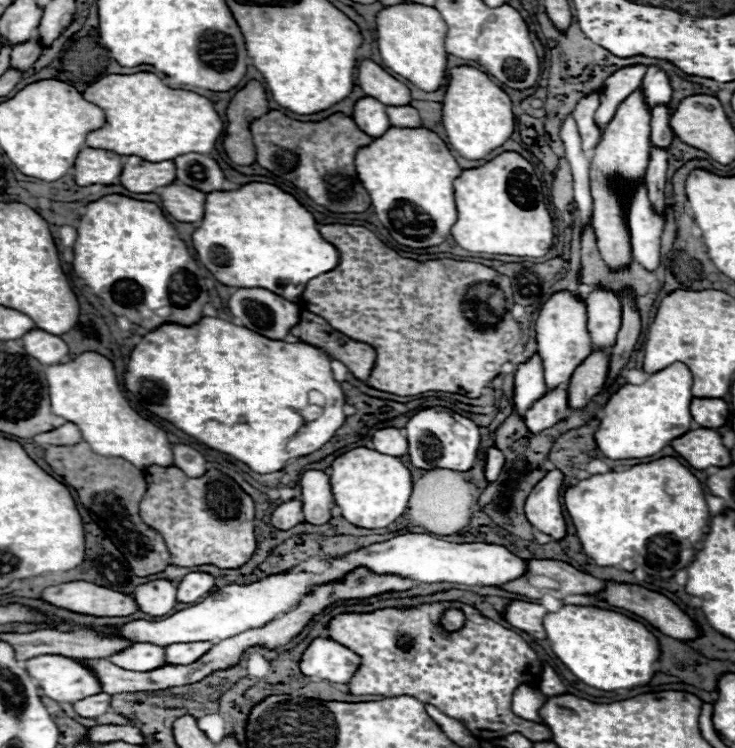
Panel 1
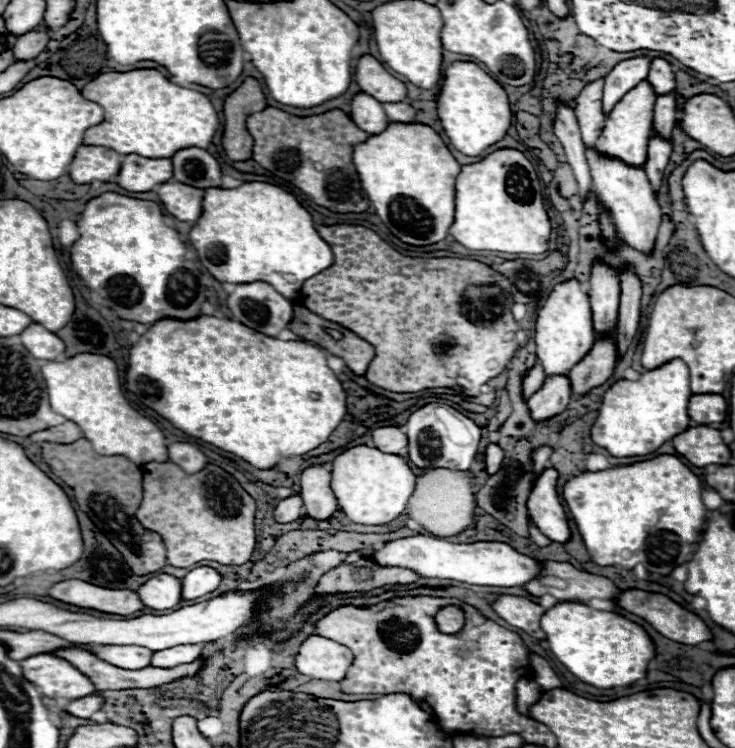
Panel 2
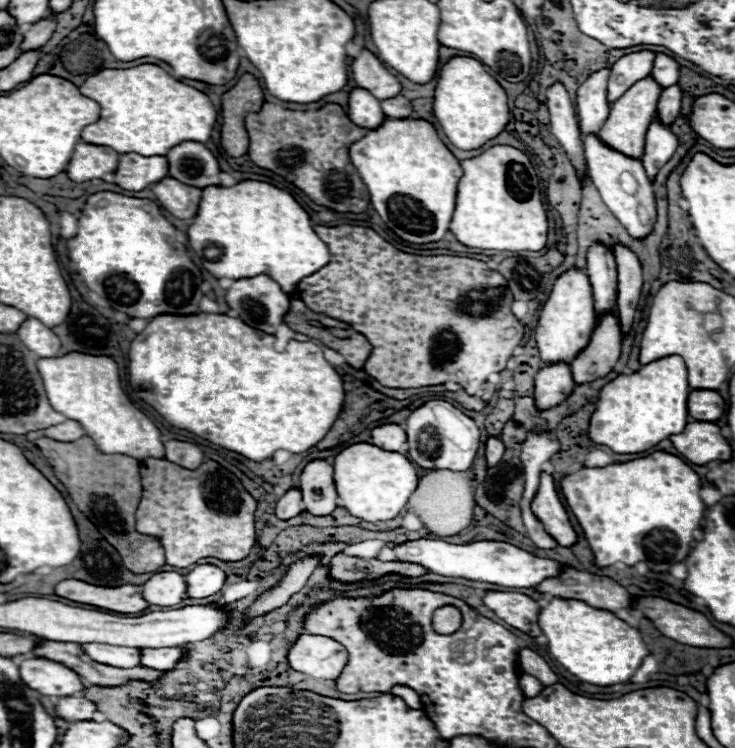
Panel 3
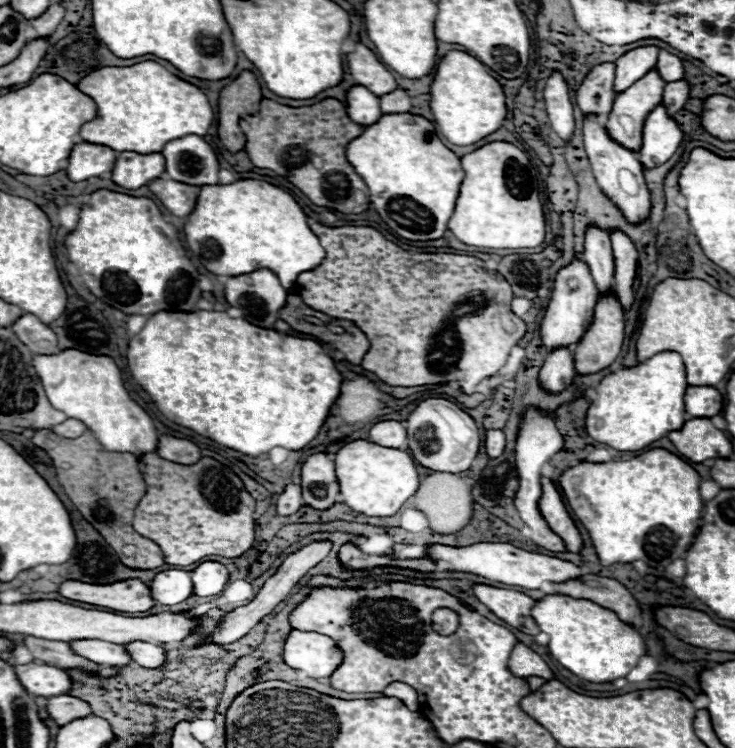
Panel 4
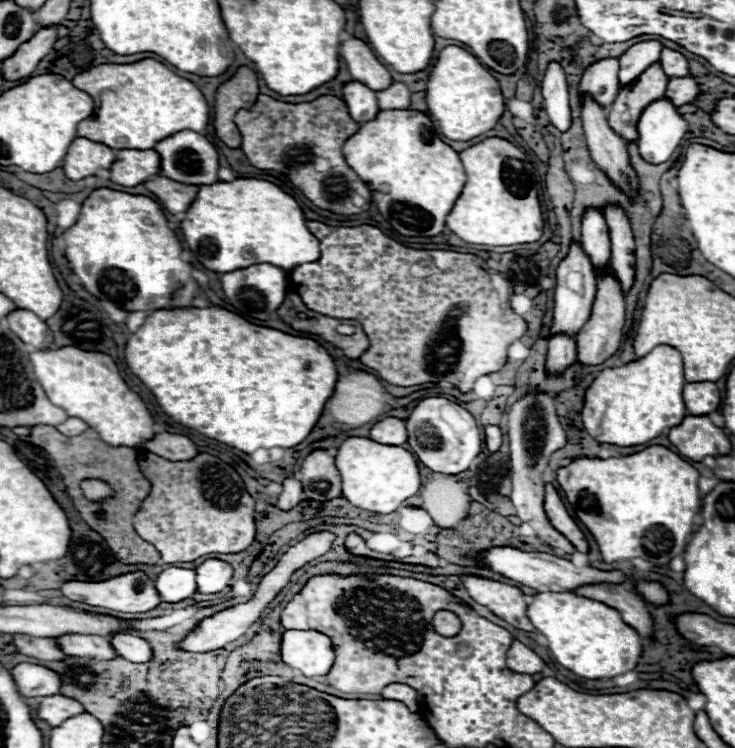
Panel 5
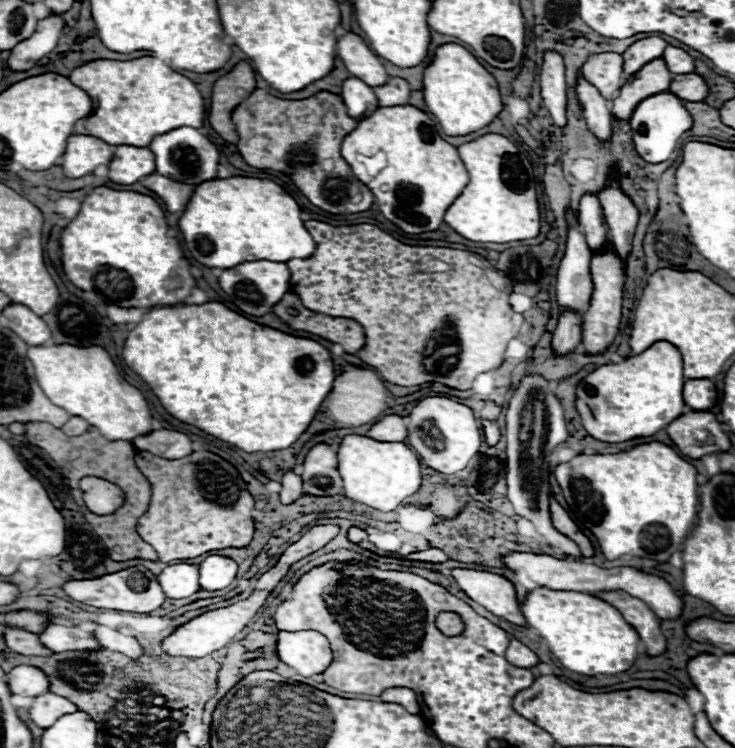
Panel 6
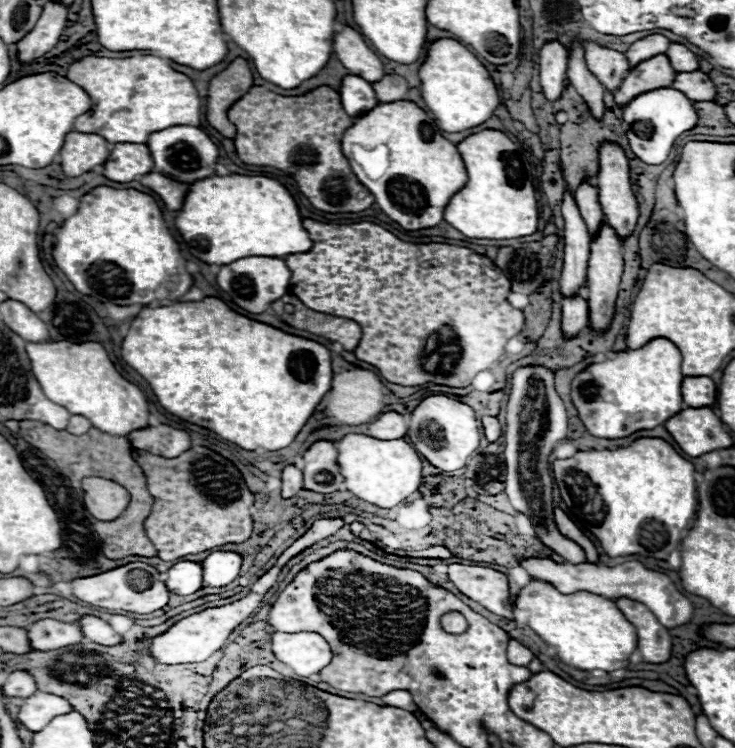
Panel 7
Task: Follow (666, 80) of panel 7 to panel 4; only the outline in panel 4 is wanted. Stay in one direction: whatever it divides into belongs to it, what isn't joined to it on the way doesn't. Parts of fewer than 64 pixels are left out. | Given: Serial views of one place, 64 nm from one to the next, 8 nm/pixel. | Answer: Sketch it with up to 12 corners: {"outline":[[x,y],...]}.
{"outline":[[658,70],[620,92],[608,134],[640,150],[644,118],[662,102]]}

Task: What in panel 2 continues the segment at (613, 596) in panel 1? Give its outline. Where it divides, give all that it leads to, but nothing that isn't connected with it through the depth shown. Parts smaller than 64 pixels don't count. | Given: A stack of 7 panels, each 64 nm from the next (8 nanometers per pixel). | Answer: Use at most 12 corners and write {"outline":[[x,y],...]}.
{"outline":[[624,590],[618,604],[680,644],[712,640],[704,620],[662,594]]}

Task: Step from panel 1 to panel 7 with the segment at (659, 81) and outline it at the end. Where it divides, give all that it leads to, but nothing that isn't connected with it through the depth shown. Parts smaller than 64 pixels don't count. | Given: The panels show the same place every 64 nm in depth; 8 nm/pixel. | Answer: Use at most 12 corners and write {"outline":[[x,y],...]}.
{"outline":[[670,44],[664,54],[676,72],[700,66],[696,54],[684,44]]}

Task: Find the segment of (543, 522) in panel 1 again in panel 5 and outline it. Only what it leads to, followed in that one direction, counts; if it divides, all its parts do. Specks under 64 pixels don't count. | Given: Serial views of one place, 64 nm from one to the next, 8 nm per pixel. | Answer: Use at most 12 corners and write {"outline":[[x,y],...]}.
{"outline":[[546,484],[546,514],[550,524],[574,548],[588,554],[588,542],[558,492]]}

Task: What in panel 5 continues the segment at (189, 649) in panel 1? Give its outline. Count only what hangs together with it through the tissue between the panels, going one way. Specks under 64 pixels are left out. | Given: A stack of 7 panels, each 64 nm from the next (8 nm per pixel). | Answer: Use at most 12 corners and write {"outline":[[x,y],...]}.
{"outline":[[132,634],[108,636],[110,646],[130,662],[146,662],[152,650]]}

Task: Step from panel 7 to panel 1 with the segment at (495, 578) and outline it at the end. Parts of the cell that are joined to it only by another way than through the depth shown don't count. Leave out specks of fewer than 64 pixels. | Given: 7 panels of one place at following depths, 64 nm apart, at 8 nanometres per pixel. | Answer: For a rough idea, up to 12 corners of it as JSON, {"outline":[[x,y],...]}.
{"outline":[[512,600],[502,612],[508,624],[546,638],[544,606]]}

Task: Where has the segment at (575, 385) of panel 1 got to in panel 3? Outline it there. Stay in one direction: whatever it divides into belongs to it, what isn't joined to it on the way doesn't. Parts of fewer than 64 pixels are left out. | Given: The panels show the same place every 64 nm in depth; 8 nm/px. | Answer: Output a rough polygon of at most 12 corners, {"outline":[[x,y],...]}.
{"outline":[[618,314],[598,318],[572,362],[574,382],[606,376],[620,358]]}

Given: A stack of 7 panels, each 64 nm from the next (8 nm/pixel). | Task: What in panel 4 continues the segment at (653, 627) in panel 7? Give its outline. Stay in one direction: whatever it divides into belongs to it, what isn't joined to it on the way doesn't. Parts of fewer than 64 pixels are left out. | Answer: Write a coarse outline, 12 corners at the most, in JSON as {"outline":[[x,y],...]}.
{"outline":[[588,574],[556,584],[556,592],[596,602],[626,624],[640,604],[624,584]]}

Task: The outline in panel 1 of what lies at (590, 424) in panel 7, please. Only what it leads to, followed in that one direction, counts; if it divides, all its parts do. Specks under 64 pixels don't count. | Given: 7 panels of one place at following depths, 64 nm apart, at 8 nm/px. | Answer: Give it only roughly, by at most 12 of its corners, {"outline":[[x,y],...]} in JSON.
{"outline":[[682,362],[624,384],[596,446],[612,460],[652,456],[690,430]]}

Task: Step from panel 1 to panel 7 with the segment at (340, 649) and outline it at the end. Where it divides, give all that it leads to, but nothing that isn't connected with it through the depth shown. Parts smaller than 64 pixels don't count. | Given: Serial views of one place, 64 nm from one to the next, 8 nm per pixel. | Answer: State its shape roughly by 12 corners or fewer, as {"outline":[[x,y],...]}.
{"outline":[[274,632],[272,654],[298,676],[332,660],[312,632]]}

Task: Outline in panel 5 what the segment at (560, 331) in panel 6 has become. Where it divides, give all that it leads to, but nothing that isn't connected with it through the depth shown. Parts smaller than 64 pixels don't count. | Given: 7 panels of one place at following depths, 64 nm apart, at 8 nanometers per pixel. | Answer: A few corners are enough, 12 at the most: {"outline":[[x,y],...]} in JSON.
{"outline":[[576,336],[548,342],[546,368],[554,374],[576,360]]}

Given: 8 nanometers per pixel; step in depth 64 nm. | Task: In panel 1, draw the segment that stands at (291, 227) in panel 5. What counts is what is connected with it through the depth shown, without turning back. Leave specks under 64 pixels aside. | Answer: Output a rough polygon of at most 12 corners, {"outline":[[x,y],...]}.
{"outline":[[206,194],[192,232],[218,282],[300,300],[338,252],[292,194]]}

